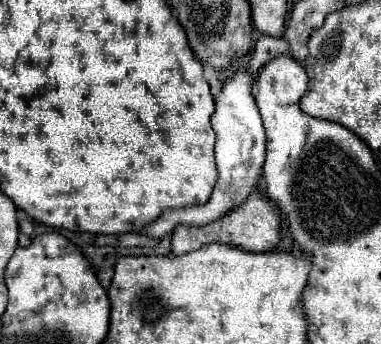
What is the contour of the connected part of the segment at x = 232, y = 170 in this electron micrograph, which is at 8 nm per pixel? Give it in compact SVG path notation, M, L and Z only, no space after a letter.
M237 68L233 74L223 82L219 96L215 98L215 112L211 116L211 126L217 134L215 142L215 160L217 160L217 184L215 190L205 206L197 208L179 208L179 210L165 210L153 224L145 226L141 232L149 234L149 238L161 240L167 232L173 232L177 224L197 224L203 226L213 222L215 218L223 216L241 200L249 196L253 186L257 186L261 176L261 166L265 162L265 130L261 124L261 114L253 96L253 76L247 68Z

